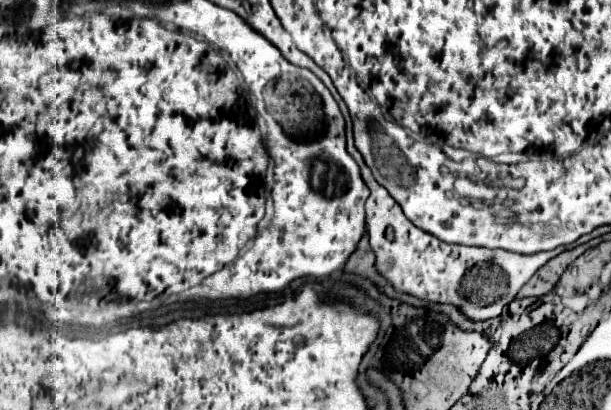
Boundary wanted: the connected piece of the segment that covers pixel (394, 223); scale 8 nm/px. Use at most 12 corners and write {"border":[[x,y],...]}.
{"border":[[372,177],[376,267],[402,293],[486,321],[554,251],[518,255],[420,231]]}

